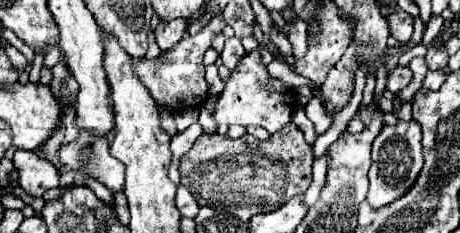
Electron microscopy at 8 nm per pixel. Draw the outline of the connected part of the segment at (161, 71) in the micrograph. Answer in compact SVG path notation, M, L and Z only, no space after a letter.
M216 16L198 34L184 38L170 52L154 60L146 60L146 58L134 60L134 72L138 74L142 84L146 84L146 88L150 90L152 98L158 104L166 102L172 108L194 108L194 106L204 104L204 100L208 98L208 84L204 80L202 56L212 46L212 40L224 30L224 26L226 26L226 20L222 16Z

